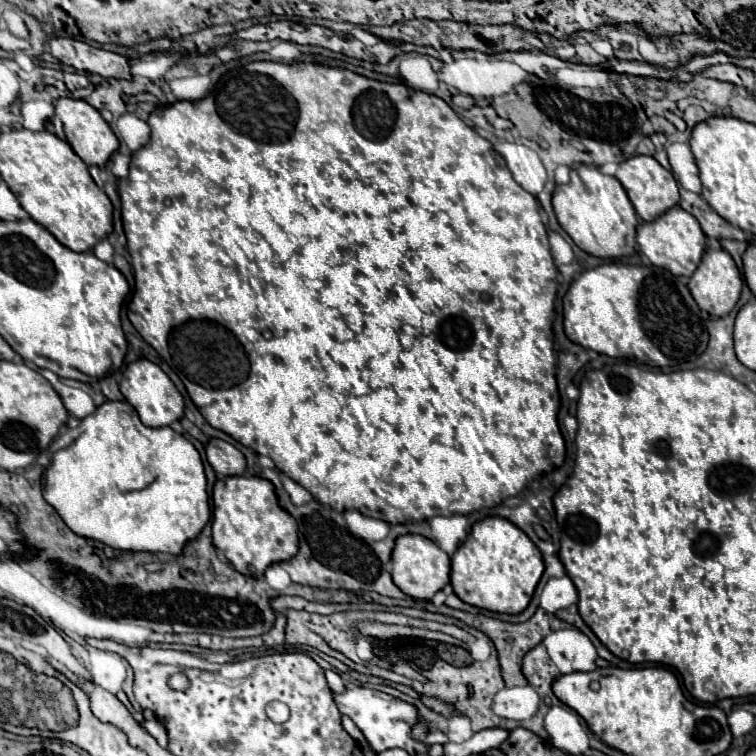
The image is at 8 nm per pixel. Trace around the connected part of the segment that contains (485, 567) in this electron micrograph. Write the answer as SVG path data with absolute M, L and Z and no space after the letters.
M489 516L473 524L471 534L451 556L451 586L455 594L471 606L519 614L527 608L543 570L541 552L531 544L529 536L507 518Z

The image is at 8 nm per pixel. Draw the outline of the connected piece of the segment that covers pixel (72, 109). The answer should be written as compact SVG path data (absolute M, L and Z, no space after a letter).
M57 98L53 100L55 104L55 114L53 114L53 126L55 134L71 144L75 154L85 162L85 164L95 164L95 166L105 166L107 160L111 158L113 152L119 148L119 140L109 128L109 124L101 118L99 110L95 110L91 104L85 100L75 100L75 98Z

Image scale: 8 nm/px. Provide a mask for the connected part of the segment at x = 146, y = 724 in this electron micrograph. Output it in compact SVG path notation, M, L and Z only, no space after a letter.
M143 720L141 726L143 726L163 748L167 748L167 732L165 732L163 724L159 724L157 720Z

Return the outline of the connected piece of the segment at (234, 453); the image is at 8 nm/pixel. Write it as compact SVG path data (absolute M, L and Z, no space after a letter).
M209 438L205 446L205 454L207 454L207 462L213 466L217 474L237 476L245 472L245 456L225 440Z

